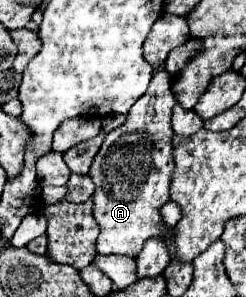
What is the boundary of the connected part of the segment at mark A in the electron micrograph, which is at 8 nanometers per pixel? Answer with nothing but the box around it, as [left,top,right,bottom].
[89,67,177,257]

